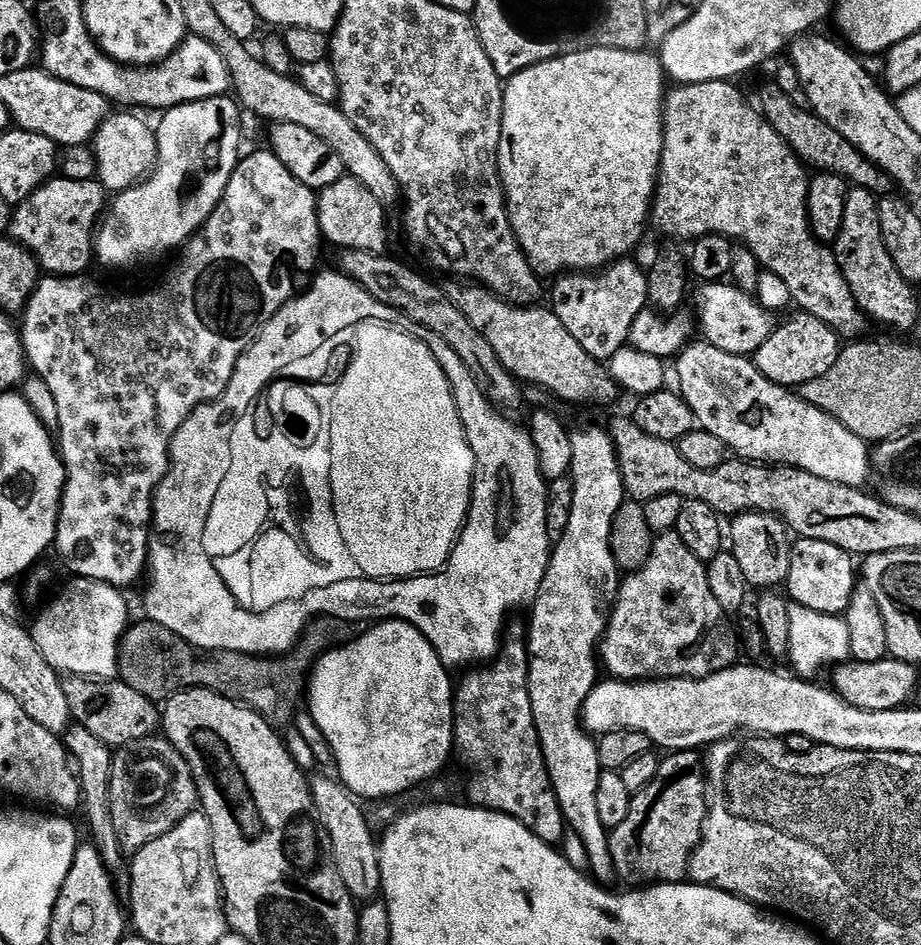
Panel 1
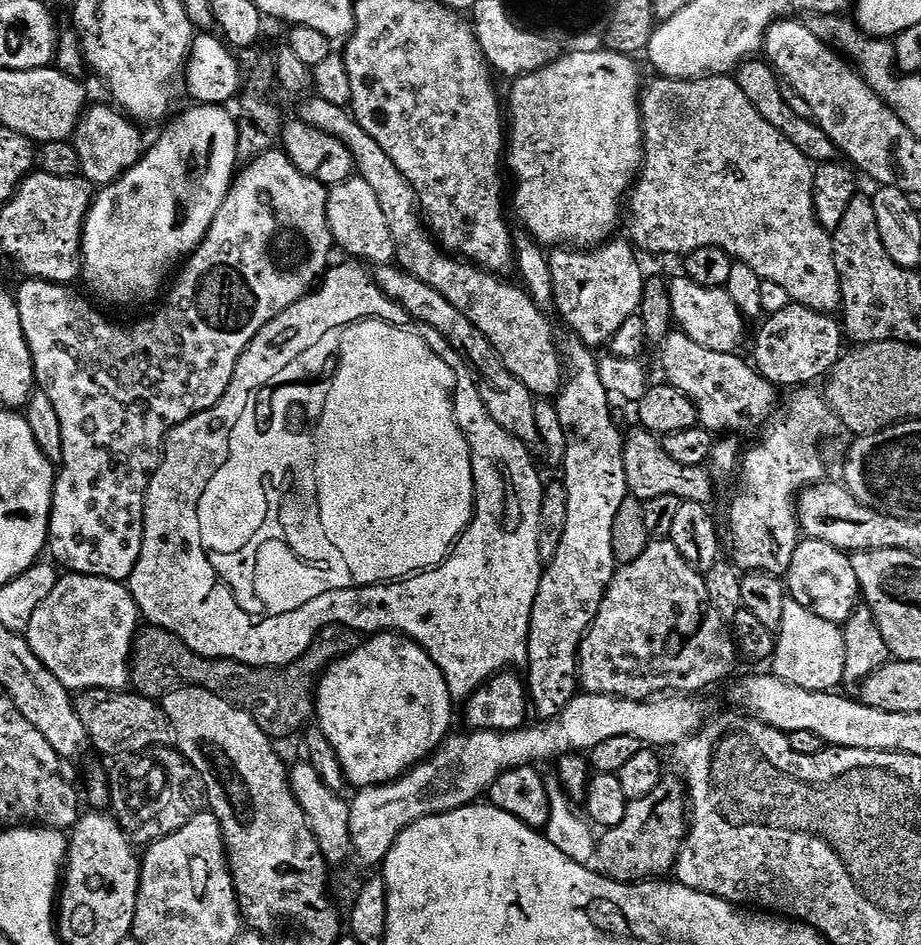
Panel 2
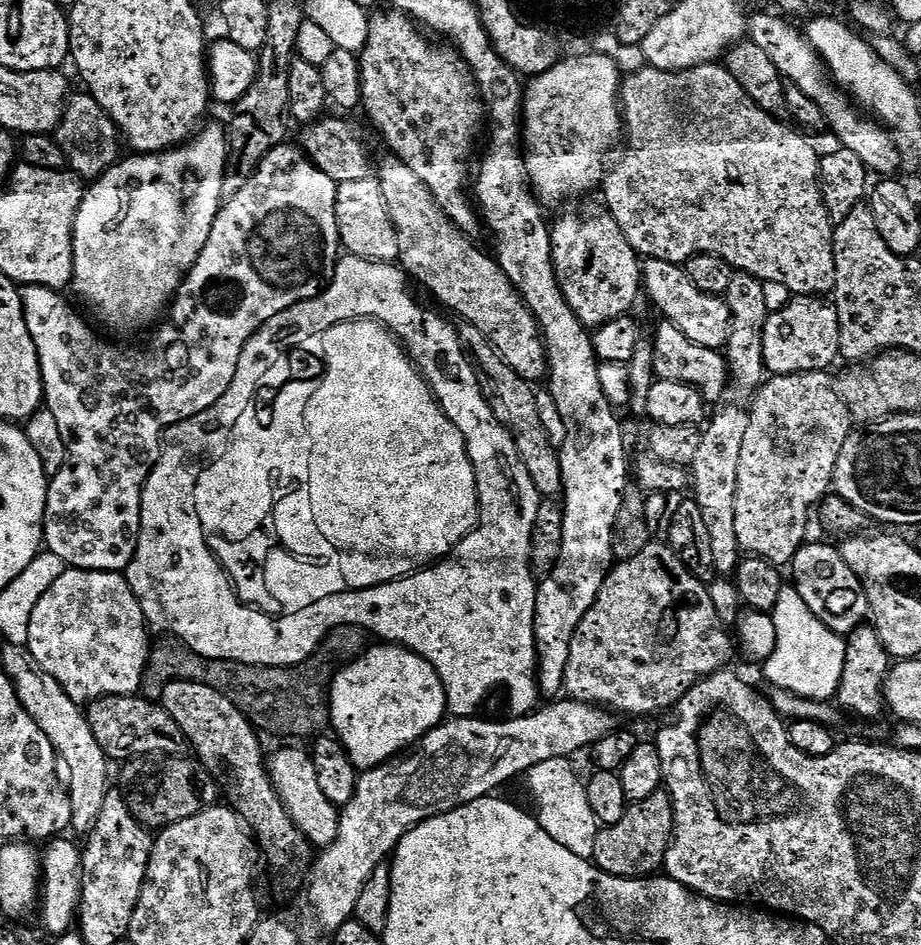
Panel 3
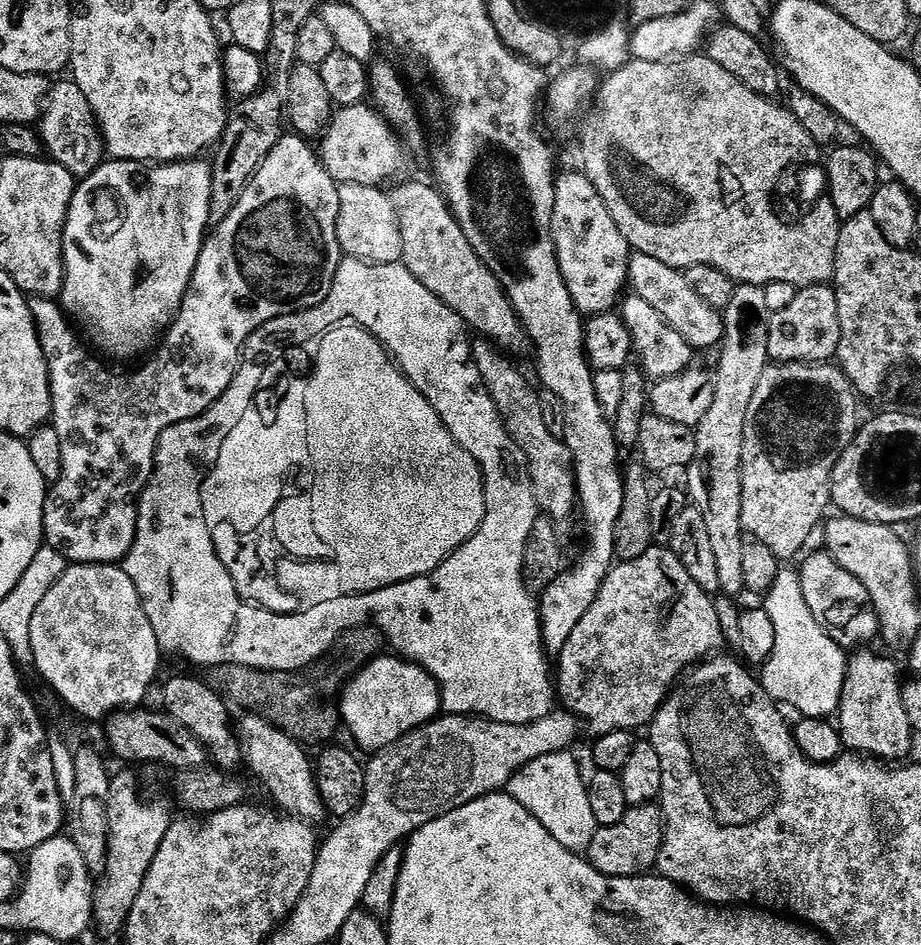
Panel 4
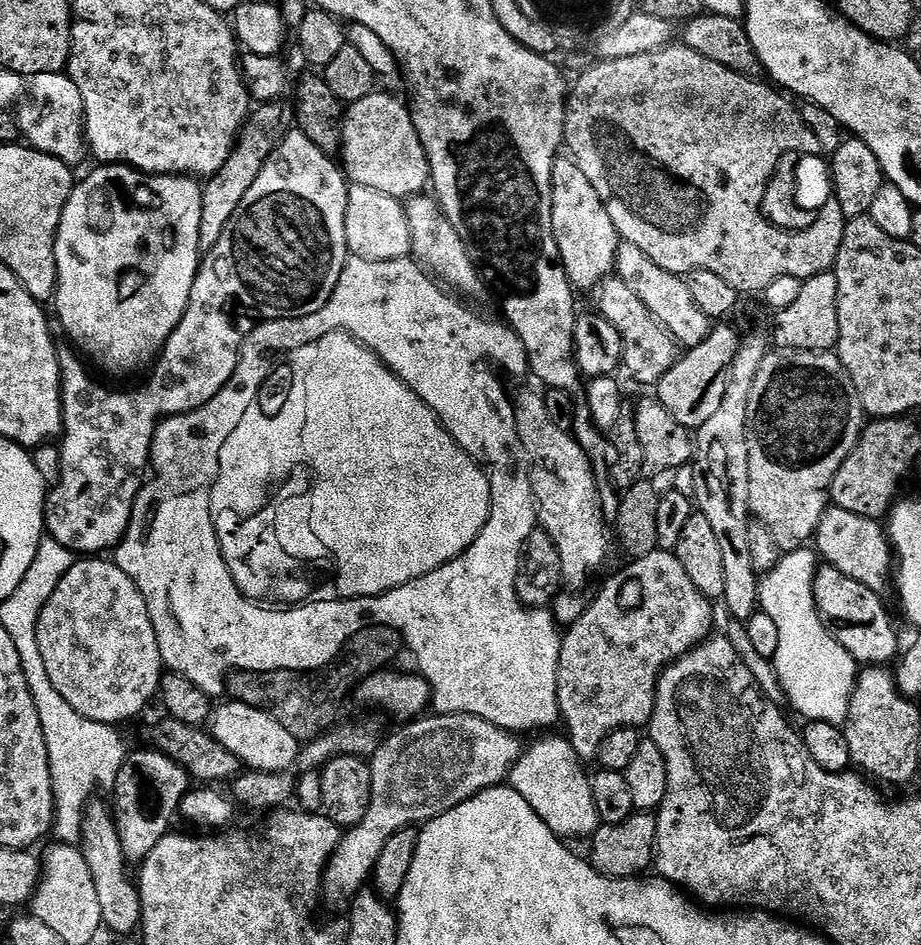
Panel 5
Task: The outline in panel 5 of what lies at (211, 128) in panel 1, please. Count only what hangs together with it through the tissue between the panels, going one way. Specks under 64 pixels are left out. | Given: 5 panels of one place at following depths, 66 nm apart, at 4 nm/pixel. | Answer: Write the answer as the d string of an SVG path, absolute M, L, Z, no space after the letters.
M127 164L96 166L81 184L79 181L73 187L56 231L54 305L65 334L98 367L108 372L147 369L164 351L164 343L174 334L178 322L182 322L202 259L198 226L203 193L203 187L191 177L150 176Z

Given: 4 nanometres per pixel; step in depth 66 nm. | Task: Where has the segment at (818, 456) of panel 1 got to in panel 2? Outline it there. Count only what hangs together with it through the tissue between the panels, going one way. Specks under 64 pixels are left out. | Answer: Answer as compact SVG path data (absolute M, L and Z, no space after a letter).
M673 330L664 339L658 352L663 379L694 402L699 427L713 434L759 433L777 415L776 385L771 384L747 359L744 361L743 355L706 350L706 346L698 346L698 342L679 330Z

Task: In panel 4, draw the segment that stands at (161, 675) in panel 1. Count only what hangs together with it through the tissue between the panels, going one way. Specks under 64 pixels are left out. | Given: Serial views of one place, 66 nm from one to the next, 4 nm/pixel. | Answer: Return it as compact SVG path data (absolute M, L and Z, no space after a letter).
M357 627L350 629L349 632L343 632L336 639L336 645L324 655L323 660L316 660L306 668L299 668L293 672L267 672L264 668L251 668L241 664L223 664L207 673L206 682L224 699L225 704L233 709L241 708L239 710L241 713L257 716L270 722L300 744L324 746L331 741L328 739L335 734L336 727L339 729L342 724L337 701L333 698L339 697L340 693L344 691L344 685L356 673L361 672L370 661L381 655L385 648L385 638L377 628Z

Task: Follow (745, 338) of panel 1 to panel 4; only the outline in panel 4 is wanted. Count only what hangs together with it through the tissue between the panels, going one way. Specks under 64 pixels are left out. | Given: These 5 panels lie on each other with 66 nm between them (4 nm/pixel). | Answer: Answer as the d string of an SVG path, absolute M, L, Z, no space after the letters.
M632 252L628 258L628 282L631 291L644 301L650 302L658 314L671 328L678 330L682 338L693 350L700 348L715 349L720 341L724 339L724 317L721 313L714 311L686 282L683 271L678 268L666 266L666 262L658 262L658 258L650 258L650 254Z

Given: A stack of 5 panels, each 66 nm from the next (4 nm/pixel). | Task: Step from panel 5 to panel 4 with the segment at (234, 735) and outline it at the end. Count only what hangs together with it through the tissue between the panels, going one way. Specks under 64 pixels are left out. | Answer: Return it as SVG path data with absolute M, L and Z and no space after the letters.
M241 715L238 720L238 735L243 763L260 779L265 790L272 795L271 803L297 820L306 820L320 826L326 820L324 803L318 794L313 761L308 760L305 745L290 738L270 722L257 716Z

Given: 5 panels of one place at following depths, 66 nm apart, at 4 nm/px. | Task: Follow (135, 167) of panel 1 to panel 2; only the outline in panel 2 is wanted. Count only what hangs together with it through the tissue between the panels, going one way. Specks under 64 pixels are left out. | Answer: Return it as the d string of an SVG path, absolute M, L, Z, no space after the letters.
M96 104L87 109L76 128L74 143L80 162L80 176L93 186L113 184L122 174L129 172L146 151L141 129L115 107Z

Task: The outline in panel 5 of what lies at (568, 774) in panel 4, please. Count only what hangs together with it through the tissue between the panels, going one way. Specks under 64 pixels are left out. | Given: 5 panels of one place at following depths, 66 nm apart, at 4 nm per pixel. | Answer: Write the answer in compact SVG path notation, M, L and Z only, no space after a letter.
M552 736L534 743L521 753L509 772L509 785L534 807L534 812L564 840L590 838L601 827L595 809L591 779L583 770L580 756L567 737Z

